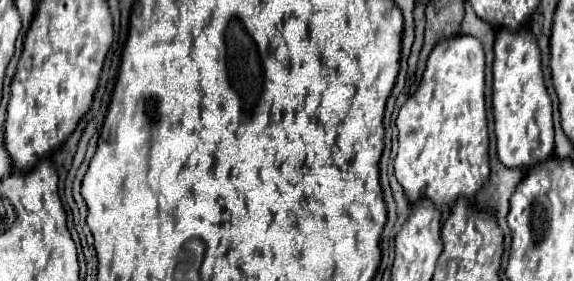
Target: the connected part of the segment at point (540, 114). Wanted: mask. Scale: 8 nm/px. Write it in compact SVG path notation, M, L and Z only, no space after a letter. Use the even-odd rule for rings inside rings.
M500 29L494 43L494 133L496 151L500 163L506 167L530 167L534 163L546 161L554 151L554 127L552 127L552 101L544 87L544 77L540 73L540 49L536 39L520 29L508 33Z

